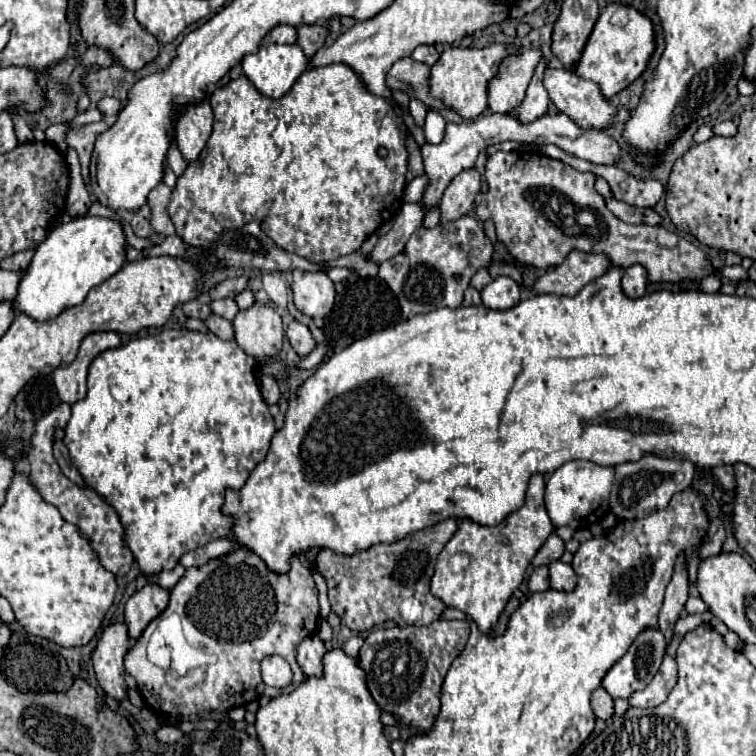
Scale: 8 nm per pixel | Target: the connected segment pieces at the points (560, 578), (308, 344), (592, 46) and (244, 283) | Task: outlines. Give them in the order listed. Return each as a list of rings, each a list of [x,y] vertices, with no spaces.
[[[556,560],[550,564],[550,586],[554,590],[564,590],[564,592],[572,592],[576,588],[576,572],[570,564],[564,564],[562,560]]]
[[[292,320],[288,324],[288,330],[286,330],[286,336],[290,340],[290,346],[300,354],[300,356],[306,356],[308,352],[312,352],[312,348],[316,346],[316,342],[312,340],[310,336],[310,330],[306,324],[298,322],[298,320]]]
[[[608,4],[604,12],[598,16],[594,30],[580,54],[580,60],[574,66],[574,74],[598,84],[602,96],[610,98],[632,84],[646,68],[650,54],[654,52],[654,26],[652,22],[624,4]]]
[[[238,276],[238,278],[232,278],[232,280],[226,280],[226,282],[218,284],[216,290],[212,292],[212,298],[214,300],[218,300],[218,298],[234,298],[236,294],[240,294],[246,288],[248,288],[248,278]]]

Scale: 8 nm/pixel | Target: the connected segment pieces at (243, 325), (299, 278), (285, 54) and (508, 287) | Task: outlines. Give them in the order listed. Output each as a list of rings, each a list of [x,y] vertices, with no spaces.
[[[254,304],[236,316],[234,334],[238,346],[252,358],[276,358],[282,350],[284,328],[278,312],[268,304]]]
[[[294,270],[292,290],[294,290],[296,308],[310,318],[316,318],[316,316],[324,318],[336,302],[334,282],[328,278],[326,272]]]
[[[270,44],[260,46],[254,54],[246,54],[240,64],[260,94],[280,98],[306,70],[308,58],[296,44]]]
[[[500,276],[482,290],[482,304],[492,310],[508,310],[520,302],[520,286],[508,278]]]

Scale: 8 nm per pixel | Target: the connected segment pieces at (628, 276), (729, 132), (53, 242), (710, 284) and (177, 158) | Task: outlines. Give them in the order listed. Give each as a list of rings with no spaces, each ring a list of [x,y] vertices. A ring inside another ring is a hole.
[[[634,264],[630,268],[626,268],[624,276],[622,276],[622,288],[630,298],[640,298],[646,292],[646,282],[648,282],[648,272],[642,264]]]
[[[718,122],[714,126],[716,136],[736,136],[736,132],[738,132],[738,126],[734,122]]]
[[[86,216],[56,226],[38,244],[18,284],[18,294],[12,300],[14,312],[44,322],[56,318],[66,308],[82,304],[90,288],[102,284],[126,264],[124,248],[126,238],[122,226],[110,218]]]
[[[710,274],[710,276],[704,276],[702,278],[702,282],[700,282],[700,288],[704,290],[704,292],[718,292],[720,290],[720,278],[716,276],[716,274]]]
[[[172,140],[172,148],[168,148],[168,166],[174,170],[176,176],[180,176],[186,170],[186,160],[182,158],[182,152],[178,150],[176,140]]]

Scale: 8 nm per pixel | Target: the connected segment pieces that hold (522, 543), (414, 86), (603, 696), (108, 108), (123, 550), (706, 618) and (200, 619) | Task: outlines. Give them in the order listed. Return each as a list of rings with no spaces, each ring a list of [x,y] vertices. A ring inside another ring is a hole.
[[[534,474],[528,484],[524,506],[506,516],[502,524],[480,526],[472,520],[458,522],[456,534],[450,538],[450,542],[438,556],[436,572],[430,582],[430,592],[446,606],[462,610],[468,620],[478,624],[480,632],[490,634],[512,592],[522,584],[530,560],[552,532],[554,526],[544,508],[544,476]],[[456,552],[464,552],[470,558],[470,564],[464,574],[452,574],[448,568],[448,558]]]
[[[402,58],[398,60],[386,74],[386,84],[390,90],[402,90],[424,102],[428,108],[446,108],[440,100],[432,98],[428,94],[428,72],[430,68],[422,62],[416,62],[412,58]]]
[[[596,688],[592,692],[592,710],[598,718],[602,720],[610,720],[614,714],[614,700],[612,696],[608,696],[608,692],[604,692],[604,688]]]
[[[102,98],[100,104],[98,104],[98,108],[100,108],[108,118],[116,118],[122,106],[124,106],[124,104],[122,104],[118,98]]]
[[[60,404],[58,408],[54,408],[44,418],[38,420],[36,434],[32,438],[32,450],[28,454],[28,460],[30,460],[30,466],[32,466],[30,482],[34,482],[34,486],[42,492],[42,498],[46,502],[54,504],[62,512],[64,520],[68,520],[70,524],[76,524],[80,528],[80,532],[92,542],[92,548],[98,552],[102,566],[106,570],[110,570],[112,574],[116,574],[116,576],[124,576],[130,570],[134,560],[132,560],[130,548],[124,544],[124,526],[120,522],[120,516],[92,488],[80,488],[74,482],[70,482],[62,474],[60,466],[56,464],[56,460],[52,456],[52,434],[68,418],[70,418],[70,404]]]
[[[704,612],[704,614],[686,614],[680,616],[674,624],[674,634],[686,634],[690,630],[694,630],[696,626],[700,626],[702,622],[710,622],[712,620],[712,612]]]
[[[238,548],[224,558],[206,562],[204,566],[188,568],[170,590],[168,608],[154,620],[156,627],[146,643],[146,660],[140,660],[140,640],[136,640],[124,656],[124,668],[130,676],[134,676],[146,708],[150,708],[156,716],[180,716],[190,722],[214,720],[218,724],[230,724],[230,708],[258,700],[266,692],[266,684],[260,676],[260,662],[266,656],[282,656],[294,672],[294,680],[288,688],[270,688],[272,698],[294,692],[306,680],[296,662],[296,644],[318,632],[318,588],[312,572],[298,556],[292,558],[290,572],[280,576],[270,572],[256,554],[246,548]]]

